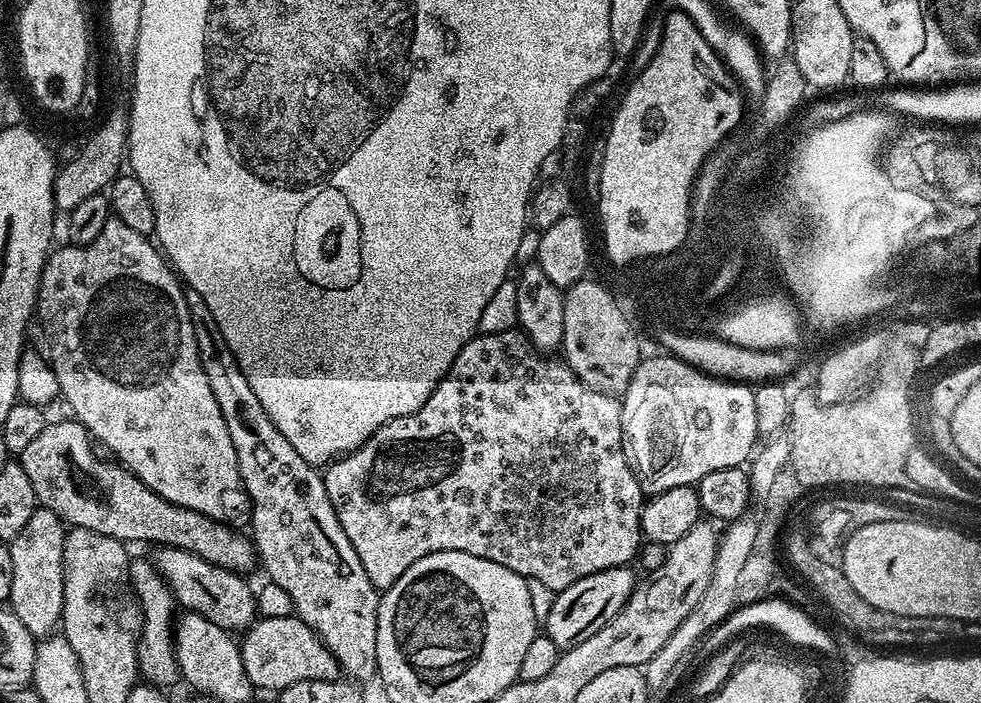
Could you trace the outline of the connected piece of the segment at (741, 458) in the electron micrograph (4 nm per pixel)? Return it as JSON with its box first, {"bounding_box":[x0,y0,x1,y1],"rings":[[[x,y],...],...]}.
{"bounding_box":[620,354,760,497],"rings":[[[662,354],[664,356],[652,356],[641,359],[640,364],[634,370],[634,378],[630,378],[630,386],[625,390],[620,400],[622,410],[622,442],[624,443],[624,453],[626,462],[634,474],[634,478],[640,484],[640,491],[649,497],[662,494],[666,490],[674,490],[678,486],[699,485],[706,474],[714,470],[726,470],[727,468],[738,468],[749,463],[754,449],[757,447],[756,440],[760,436],[758,428],[758,415],[755,410],[755,391],[747,383],[722,380],[719,376],[710,376],[706,372],[701,372],[699,368],[691,368],[684,360],[679,360],[677,356]]]}

